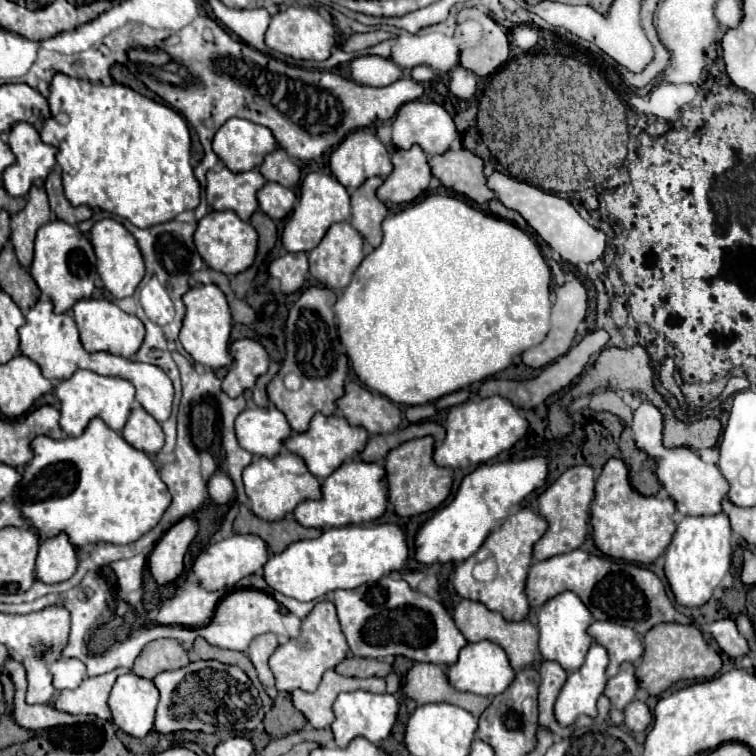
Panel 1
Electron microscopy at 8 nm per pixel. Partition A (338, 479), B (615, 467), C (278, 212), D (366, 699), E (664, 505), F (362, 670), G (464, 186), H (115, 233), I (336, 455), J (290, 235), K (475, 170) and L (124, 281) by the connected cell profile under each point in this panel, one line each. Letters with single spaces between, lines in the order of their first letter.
A
B E
C
D
F
G K
H L
I
J

